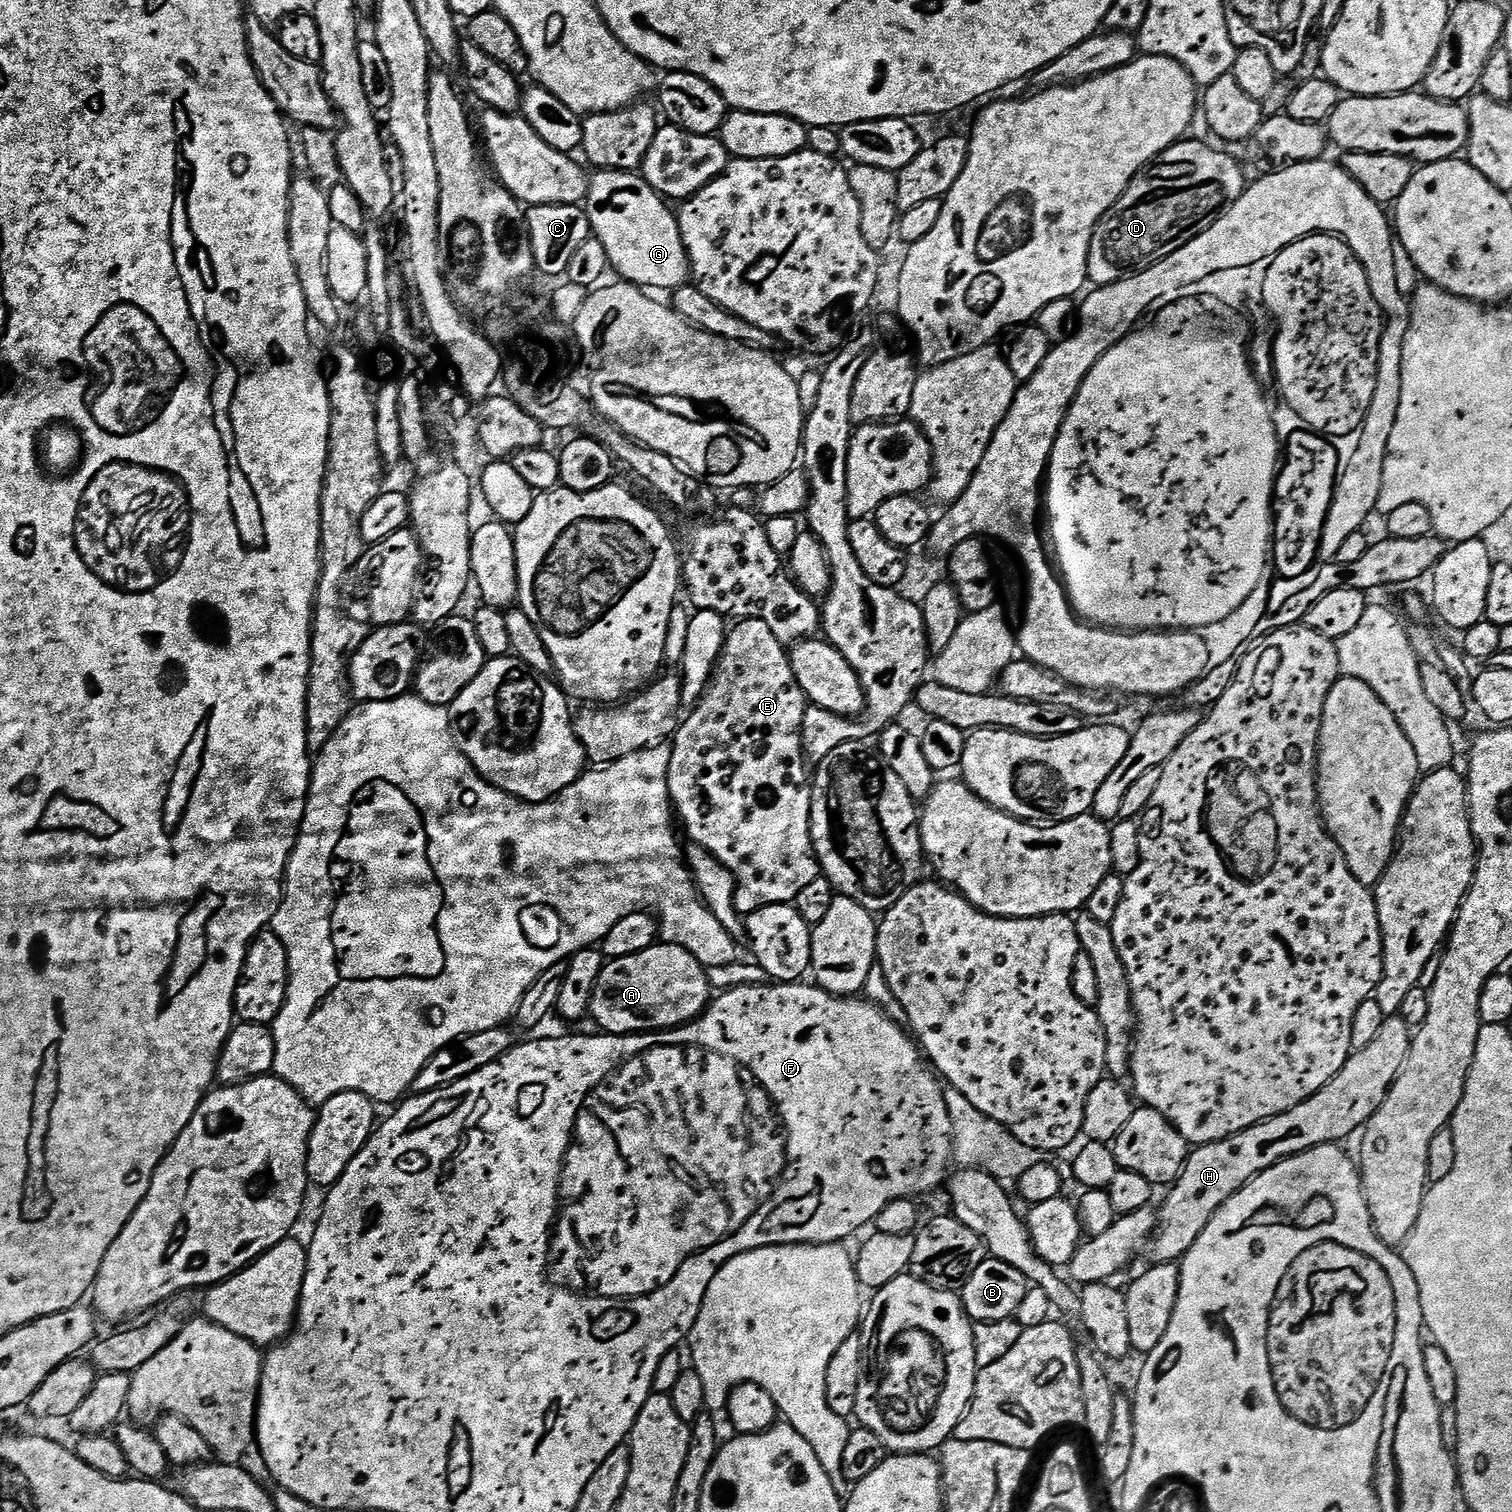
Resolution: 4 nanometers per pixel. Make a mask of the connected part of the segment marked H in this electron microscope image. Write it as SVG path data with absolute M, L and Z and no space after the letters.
M1385 1019L1374 1042L1365 1048L1355 1049L1342 1070L1338 1070L1338 1074L1334 1074L1334 1078L1322 1086L1318 1094L1306 1098L1306 1102L1298 1102L1298 1106L1266 1122L1258 1122L1230 1138L1193 1147L1176 1183L1167 1189L1164 1205L1158 1208L1156 1230L1146 1245L1149 1261L1152 1264L1171 1264L1183 1260L1222 1202L1238 1194L1246 1182L1270 1170L1270 1166L1314 1146L1340 1144L1347 1136L1355 1132L1357 1135L1376 1113L1378 1106L1382 1106L1396 1075L1408 1061L1413 1033L1410 1028L1408 1032L1407 1022L1400 1019Z

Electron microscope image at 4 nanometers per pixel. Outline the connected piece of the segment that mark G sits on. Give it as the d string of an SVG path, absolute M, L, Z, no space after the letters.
M597 171L588 181L588 198L586 211L588 221L592 227L592 236L606 248L608 263L611 271L617 272L621 281L635 284L638 288L653 290L652 288L668 288L675 290L683 284L689 283L690 269L686 246L682 242L680 221L677 213L672 212L669 201L658 195L654 189L644 181L643 175L636 172L606 172Z

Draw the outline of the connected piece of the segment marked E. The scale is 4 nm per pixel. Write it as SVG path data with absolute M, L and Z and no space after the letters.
M751 618L741 619L733 623L730 631L725 635L724 645L720 651L720 657L716 659L716 669L708 679L700 699L696 701L692 712L683 717L682 723L674 733L670 749L673 757L668 760L668 798L672 802L675 815L684 823L688 831L691 843L698 848L704 848L730 874L736 879L736 909L742 914L757 912L765 908L767 904L792 904L798 898L803 888L814 882L814 878L821 876L820 863L816 857L816 851L812 845L812 789L810 784L810 768L804 759L804 743L802 742L802 718L806 707L806 697L796 681L796 675L792 669L790 652L785 645L774 638L774 630L766 626L766 622L753 620Z

